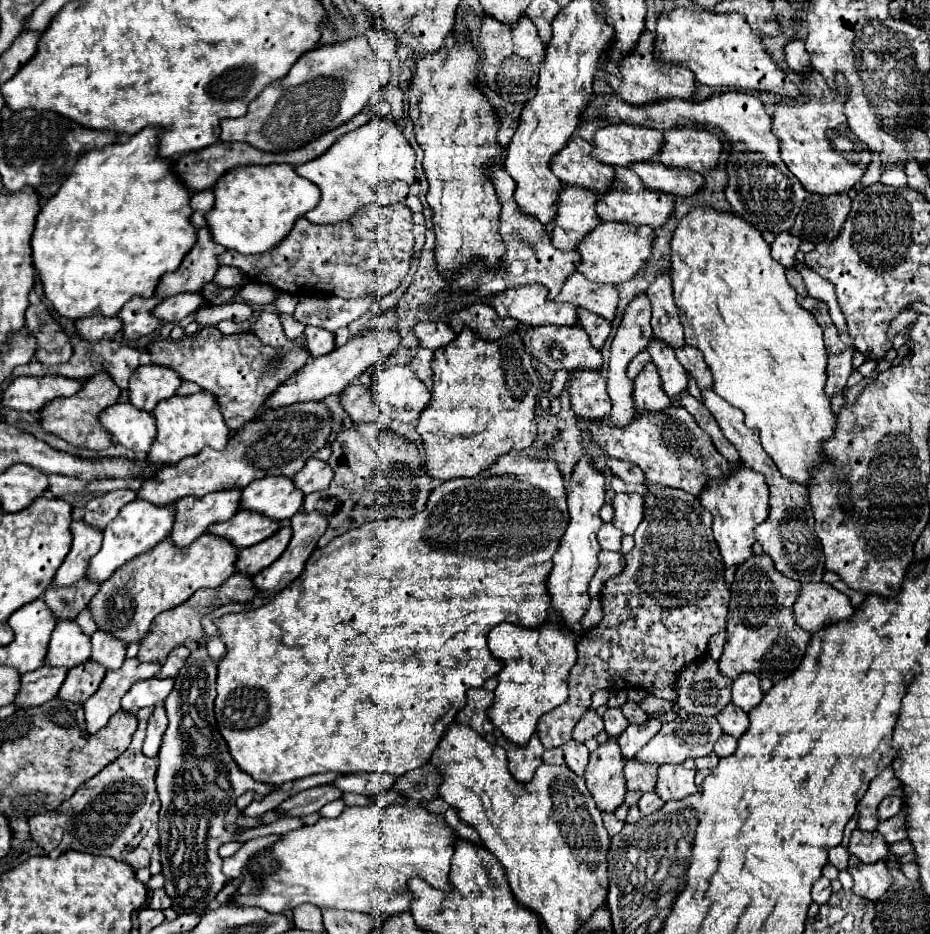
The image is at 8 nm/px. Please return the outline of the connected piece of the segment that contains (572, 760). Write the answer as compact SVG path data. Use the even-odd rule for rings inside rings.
M568 740L562 750L564 750L564 762L566 762L566 766L574 774L584 776L584 770L586 770L586 764L588 764L588 748L584 744L580 744L580 742Z

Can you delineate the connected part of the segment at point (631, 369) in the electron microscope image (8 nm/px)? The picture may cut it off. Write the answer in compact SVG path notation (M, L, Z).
M642 350L638 356L634 356L632 362L630 362L630 366L628 366L628 376L630 376L630 378L636 378L636 376L642 372L642 368L644 368L644 364L646 364L648 360L650 360L648 350Z

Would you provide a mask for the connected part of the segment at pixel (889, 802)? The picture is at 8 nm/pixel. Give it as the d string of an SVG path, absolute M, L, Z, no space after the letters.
M888 796L884 798L884 802L880 802L878 806L878 820L890 820L892 816L896 816L902 810L902 798L898 796Z

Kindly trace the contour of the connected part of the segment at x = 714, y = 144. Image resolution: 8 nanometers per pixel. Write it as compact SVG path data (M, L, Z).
M672 128L664 132L664 146L658 154L658 162L704 174L718 166L722 148L720 136L706 128Z

